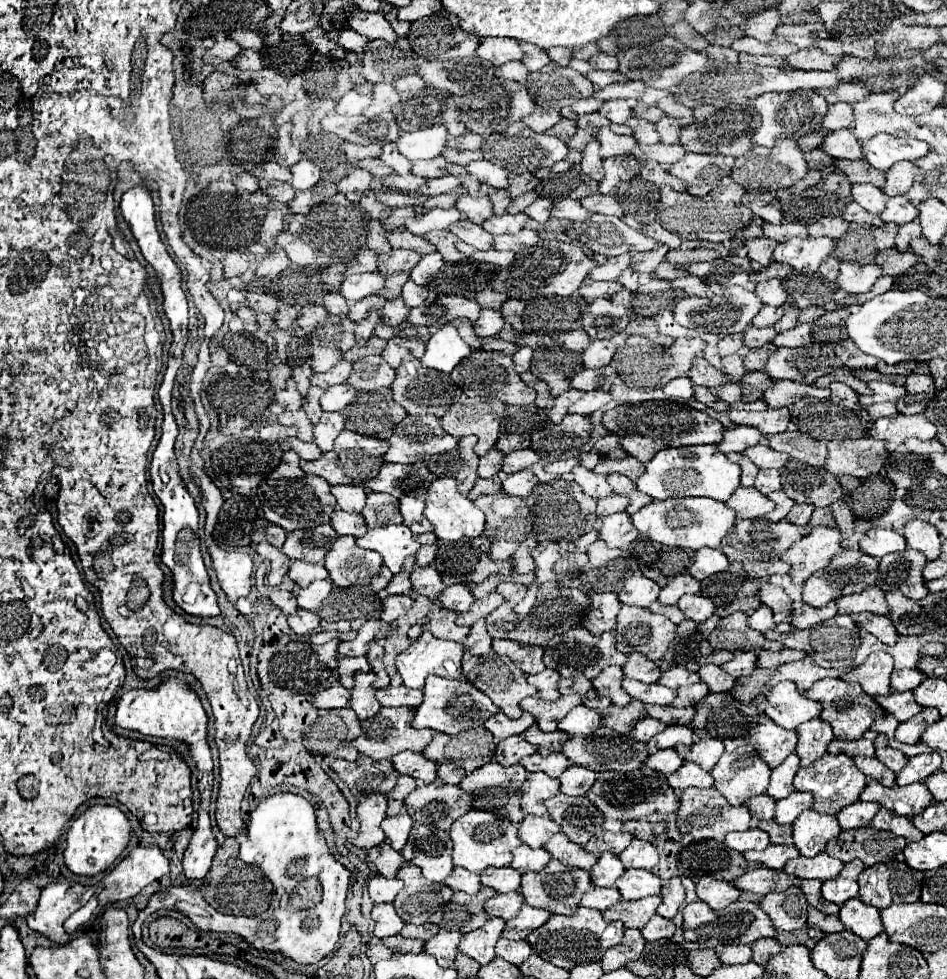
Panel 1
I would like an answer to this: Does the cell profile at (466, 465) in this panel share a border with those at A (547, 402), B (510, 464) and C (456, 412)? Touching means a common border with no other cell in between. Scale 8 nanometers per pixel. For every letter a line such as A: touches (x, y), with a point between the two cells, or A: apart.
A: apart
B: apart
C: touches (474, 445)

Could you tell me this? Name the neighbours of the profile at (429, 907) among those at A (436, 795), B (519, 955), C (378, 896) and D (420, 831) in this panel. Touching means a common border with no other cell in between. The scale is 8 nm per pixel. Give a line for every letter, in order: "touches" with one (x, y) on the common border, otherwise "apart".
A: apart
B: apart
C: touches (402, 887)
D: touches (423, 874)

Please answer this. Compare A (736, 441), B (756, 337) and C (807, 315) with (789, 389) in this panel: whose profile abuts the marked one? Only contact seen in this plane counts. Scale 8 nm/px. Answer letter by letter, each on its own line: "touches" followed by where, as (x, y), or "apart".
A: apart
B: apart
C: apart

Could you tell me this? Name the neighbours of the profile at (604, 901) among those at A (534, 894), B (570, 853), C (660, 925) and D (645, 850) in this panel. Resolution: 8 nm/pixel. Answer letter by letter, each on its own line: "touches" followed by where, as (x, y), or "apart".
A: touches (584, 894)
B: apart
C: apart
D: apart

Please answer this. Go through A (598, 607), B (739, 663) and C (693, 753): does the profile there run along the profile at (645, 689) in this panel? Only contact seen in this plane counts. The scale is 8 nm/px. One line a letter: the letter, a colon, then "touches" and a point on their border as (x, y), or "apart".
A: apart
B: apart
C: apart

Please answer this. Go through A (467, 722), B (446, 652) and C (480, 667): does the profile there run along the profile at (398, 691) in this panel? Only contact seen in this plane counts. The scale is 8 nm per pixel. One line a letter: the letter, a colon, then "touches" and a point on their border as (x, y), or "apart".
A: touches (421, 699)
B: touches (411, 688)
C: apart

